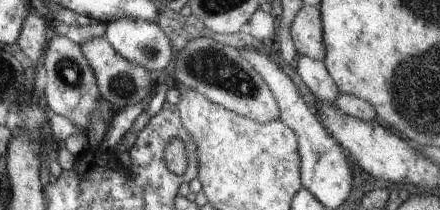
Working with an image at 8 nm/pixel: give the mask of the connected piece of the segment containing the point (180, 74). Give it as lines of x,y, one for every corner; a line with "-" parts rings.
207,37
192,39
184,45
182,50
175,50
173,75
179,79
180,85
187,86
204,93
211,101
225,109
238,113
259,124
269,124
280,119
280,109
275,101
273,92
269,89
265,80
254,70
254,67
234,47
225,47
224,44
211,41

